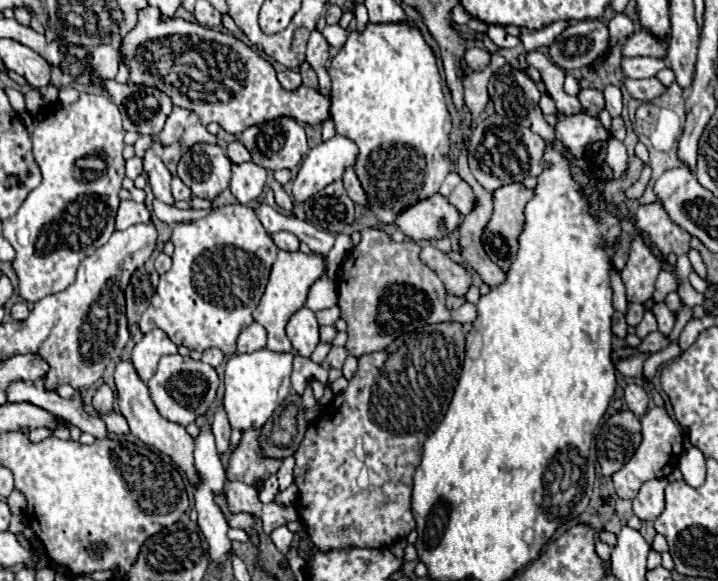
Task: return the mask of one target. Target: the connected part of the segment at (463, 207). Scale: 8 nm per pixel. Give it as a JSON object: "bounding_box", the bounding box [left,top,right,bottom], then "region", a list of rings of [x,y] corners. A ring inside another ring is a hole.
{"bounding_box":[450,183,476,215],"region":[[[460,183],[452,193],[450,193],[450,203],[462,213],[462,215],[468,215],[474,207],[476,207],[476,201],[474,201],[474,195],[472,195],[472,189],[468,183]]]}

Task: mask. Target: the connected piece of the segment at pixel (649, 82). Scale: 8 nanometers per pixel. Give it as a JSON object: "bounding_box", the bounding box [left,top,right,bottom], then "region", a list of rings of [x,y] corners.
{"bounding_box":[624,77,666,101],"region":[[[648,77],[648,79],[626,79],[624,85],[626,85],[628,93],[634,99],[640,99],[640,101],[652,101],[652,99],[660,97],[666,91],[666,87],[656,77]]]}

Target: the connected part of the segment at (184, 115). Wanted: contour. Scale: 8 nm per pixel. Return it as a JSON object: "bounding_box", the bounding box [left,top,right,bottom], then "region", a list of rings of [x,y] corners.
{"bounding_box":[160,107,188,147],"region":[[[174,107],[172,109],[172,113],[170,113],[170,117],[166,119],[166,125],[164,125],[164,129],[162,129],[162,133],[160,133],[160,143],[166,147],[166,145],[172,145],[172,143],[176,143],[180,137],[182,137],[182,133],[184,133],[184,129],[186,129],[186,123],[188,123],[188,111],[186,109],[182,109],[182,107]]]}

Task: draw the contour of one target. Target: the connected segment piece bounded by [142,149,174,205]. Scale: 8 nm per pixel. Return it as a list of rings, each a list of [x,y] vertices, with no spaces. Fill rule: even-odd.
[[[146,149],[144,157],[144,171],[148,173],[148,179],[150,179],[150,187],[154,191],[154,197],[172,205],[174,199],[172,199],[172,193],[170,193],[170,171],[166,169],[166,165],[162,163],[162,159],[156,155],[153,149]]]

